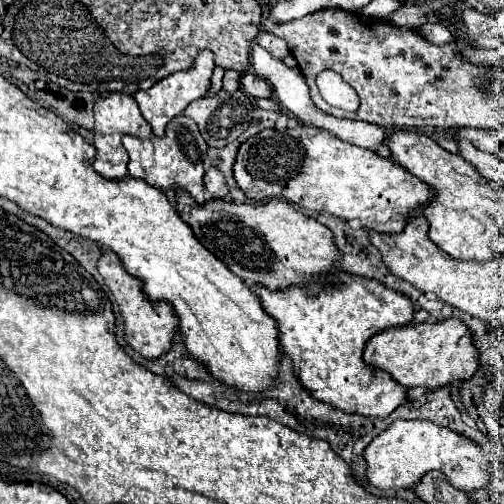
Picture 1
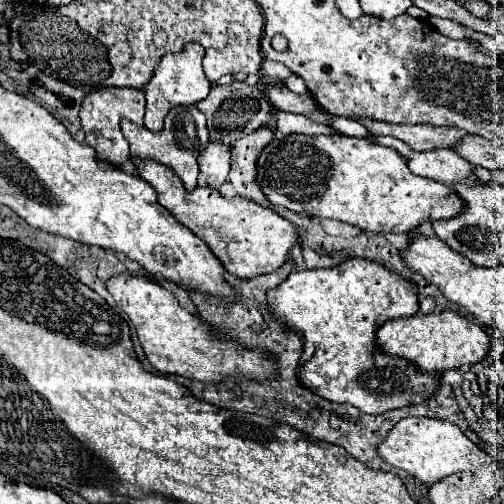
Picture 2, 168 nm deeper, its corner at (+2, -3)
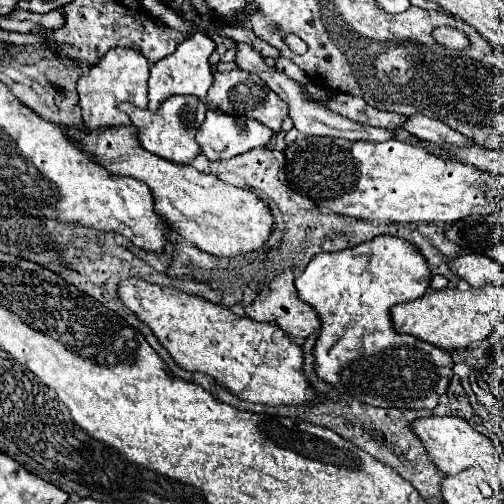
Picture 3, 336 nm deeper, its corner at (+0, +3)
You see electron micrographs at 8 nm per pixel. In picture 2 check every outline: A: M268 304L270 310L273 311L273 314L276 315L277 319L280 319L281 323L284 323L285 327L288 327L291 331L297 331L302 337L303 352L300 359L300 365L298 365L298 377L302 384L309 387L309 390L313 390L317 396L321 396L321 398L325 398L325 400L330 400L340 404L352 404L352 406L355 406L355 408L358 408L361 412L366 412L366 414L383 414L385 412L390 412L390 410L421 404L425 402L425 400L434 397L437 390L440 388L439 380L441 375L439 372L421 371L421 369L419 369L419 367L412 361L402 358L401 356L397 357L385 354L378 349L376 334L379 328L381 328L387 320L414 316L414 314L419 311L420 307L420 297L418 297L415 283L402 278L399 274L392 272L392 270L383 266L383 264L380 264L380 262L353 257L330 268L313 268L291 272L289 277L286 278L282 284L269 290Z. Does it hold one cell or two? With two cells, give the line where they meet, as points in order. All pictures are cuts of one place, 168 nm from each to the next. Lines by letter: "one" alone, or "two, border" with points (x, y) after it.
A: one

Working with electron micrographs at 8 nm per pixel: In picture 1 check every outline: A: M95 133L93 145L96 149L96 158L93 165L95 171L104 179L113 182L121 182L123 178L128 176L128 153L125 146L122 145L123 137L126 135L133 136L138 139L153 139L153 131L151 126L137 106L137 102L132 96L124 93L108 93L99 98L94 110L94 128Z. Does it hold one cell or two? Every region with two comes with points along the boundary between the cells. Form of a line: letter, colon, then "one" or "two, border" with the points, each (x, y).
A: one

